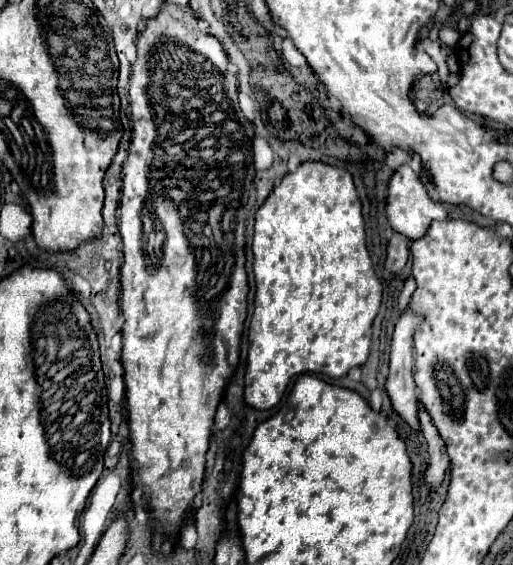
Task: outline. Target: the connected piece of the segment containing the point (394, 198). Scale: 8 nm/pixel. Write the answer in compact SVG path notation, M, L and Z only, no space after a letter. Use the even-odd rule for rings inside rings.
M400 166L392 180L390 180L390 190L388 190L388 206L386 206L386 212L388 212L388 220L390 220L390 226L404 234L406 238L410 240L418 240L426 234L428 226L434 222L434 220L448 220L450 214L448 210L444 208L442 202L436 202L430 198L422 178L418 172L414 172L410 166Z

